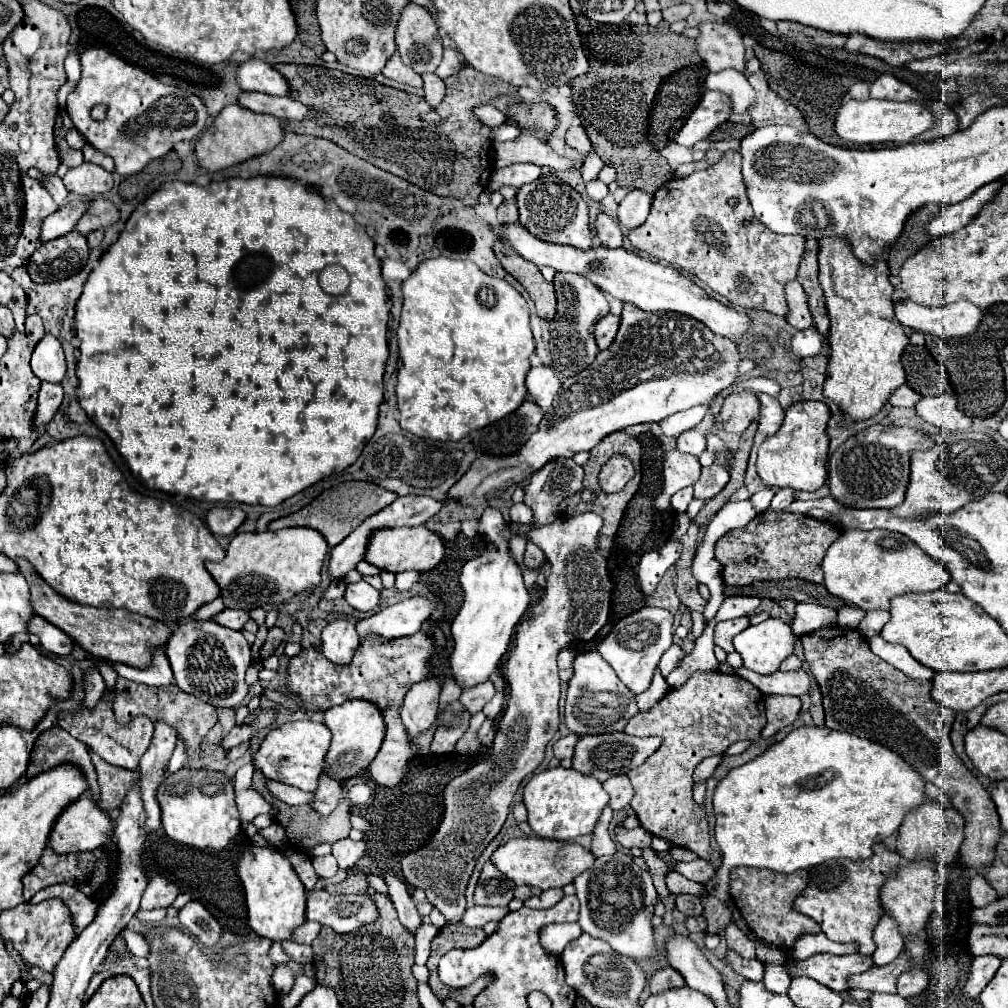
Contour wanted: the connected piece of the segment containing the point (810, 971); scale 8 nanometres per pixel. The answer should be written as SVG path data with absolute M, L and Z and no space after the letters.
M813 954L805 960L787 960L785 970L791 978L795 976L809 976L817 980L819 984L845 992L849 990L845 984L845 978L851 974L859 974L871 968L871 958L861 956L861 954L845 954L845 956L835 956L835 954Z

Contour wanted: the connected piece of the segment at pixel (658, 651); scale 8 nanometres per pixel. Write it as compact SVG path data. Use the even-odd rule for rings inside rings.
M641 608L625 618L621 618L613 630L601 640L597 646L597 652L603 656L603 660L615 670L619 680L633 690L635 694L641 694L649 688L653 680L653 672L661 660L661 656L671 648L673 640L673 614L663 608Z

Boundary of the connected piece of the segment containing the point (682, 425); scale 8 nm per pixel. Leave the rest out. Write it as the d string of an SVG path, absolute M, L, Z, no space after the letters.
M695 406L686 411L668 416L660 422L660 426L663 432L671 437L699 424L706 411L706 408L703 408L703 406Z

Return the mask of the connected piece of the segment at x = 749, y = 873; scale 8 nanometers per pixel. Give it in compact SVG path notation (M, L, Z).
M735 866L731 870L731 896L745 916L749 928L765 942L771 942L783 950L789 950L793 942L803 934L816 934L821 927L809 916L799 914L793 908L795 898L807 888L809 874L807 870L797 870L793 874L775 872L769 868L751 868L751 866Z

